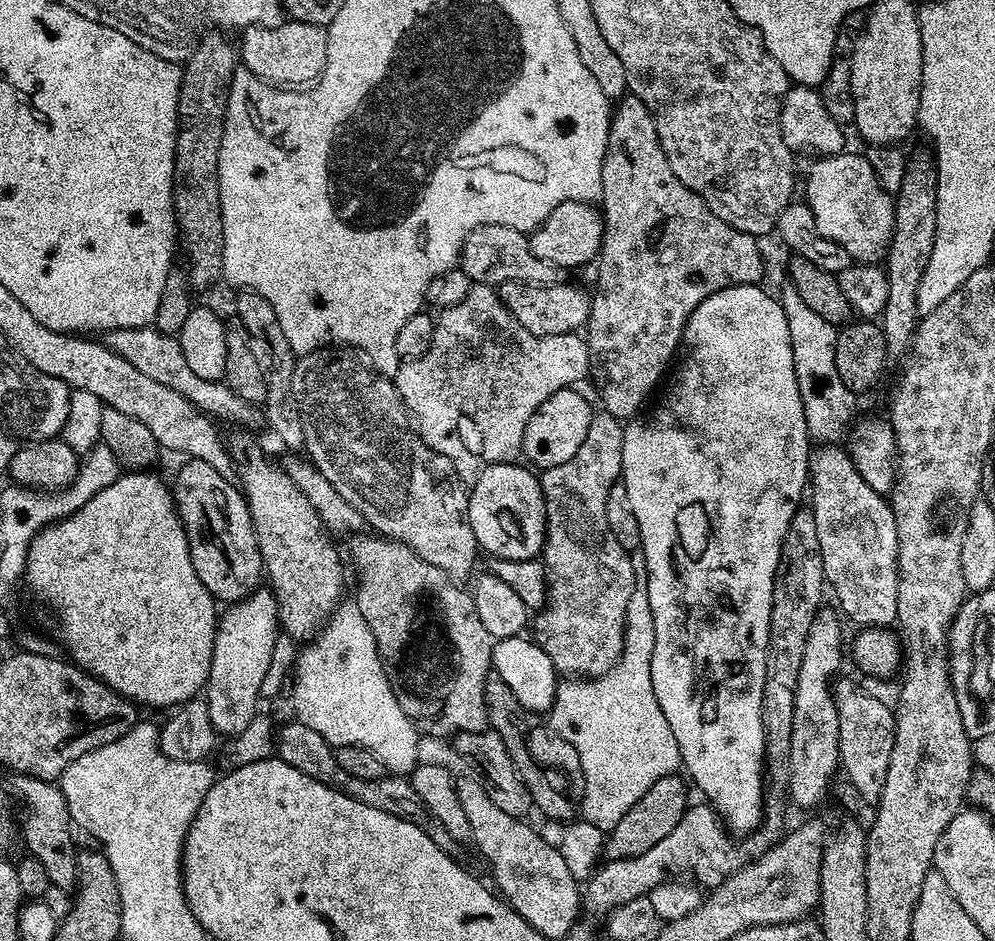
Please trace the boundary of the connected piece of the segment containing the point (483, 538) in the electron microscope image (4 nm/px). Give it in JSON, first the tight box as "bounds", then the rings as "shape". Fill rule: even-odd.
{"bounds":[468,464,546,560],"shape":[[[489,464],[480,471],[468,494],[470,530],[474,530],[477,545],[498,560],[534,560],[544,551],[546,506],[540,478],[531,467],[521,464]]]}

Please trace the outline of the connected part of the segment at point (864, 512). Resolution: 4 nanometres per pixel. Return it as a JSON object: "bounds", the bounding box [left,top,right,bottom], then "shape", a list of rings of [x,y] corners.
{"bounds":[808,446,898,626],"shape":[[[820,446],[808,457],[808,474],[810,477],[810,496],[812,501],[810,507],[814,514],[814,522],[818,530],[818,546],[822,550],[822,566],[824,567],[824,578],[827,587],[836,595],[836,600],[840,603],[839,611],[845,617],[856,623],[856,626],[892,626],[896,624],[896,595],[898,594],[898,526],[894,522],[891,503],[881,493],[870,490],[866,482],[862,482],[862,474],[854,466],[854,462],[848,457],[847,451],[838,446]]]}

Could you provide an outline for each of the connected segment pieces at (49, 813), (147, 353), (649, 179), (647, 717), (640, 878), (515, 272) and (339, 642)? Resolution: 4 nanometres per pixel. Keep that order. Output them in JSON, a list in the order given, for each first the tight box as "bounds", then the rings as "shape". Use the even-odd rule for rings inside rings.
[{"bounds":[10,774,78,892],"shape":[[[20,774],[10,784],[11,791],[24,803],[24,821],[19,821],[18,828],[24,831],[24,844],[27,855],[38,858],[42,866],[46,866],[46,874],[50,874],[50,882],[62,890],[72,892],[77,887],[76,857],[78,847],[72,841],[73,825],[70,823],[66,798],[59,787],[51,780],[41,780],[38,776]]]},{"bounds":[102,326,266,430],"shape":[[[155,326],[115,328],[103,333],[102,342],[110,350],[114,350],[114,354],[118,354],[118,358],[126,358],[126,362],[130,362],[130,366],[134,366],[138,370],[142,370],[142,374],[154,378],[154,382],[162,382],[162,386],[170,386],[170,390],[178,390],[178,394],[182,394],[182,398],[186,398],[199,412],[211,416],[215,421],[226,420],[230,424],[240,424],[236,426],[244,430],[253,430],[252,428],[265,423],[266,412],[261,405],[246,402],[246,398],[242,398],[242,394],[238,394],[230,385],[219,380],[207,381],[204,378],[198,378],[190,370],[177,337],[162,334]]]},{"bounds":[586,94,764,422],"shape":[[[625,94],[615,101],[610,112],[608,122],[608,141],[606,150],[602,153],[600,161],[600,200],[602,201],[602,215],[604,218],[604,237],[600,243],[600,255],[596,268],[596,293],[591,293],[591,304],[589,306],[588,320],[586,323],[586,343],[588,346],[588,366],[590,369],[590,380],[596,383],[596,392],[600,395],[603,411],[609,412],[617,420],[624,422],[635,417],[636,412],[648,400],[648,395],[660,384],[672,355],[678,352],[684,339],[684,327],[694,314],[694,310],[710,294],[718,294],[718,290],[738,286],[739,284],[760,284],[764,276],[764,260],[760,257],[760,248],[757,237],[746,234],[742,230],[734,230],[694,190],[690,190],[682,182],[678,182],[678,174],[670,170],[670,162],[658,142],[658,130],[654,126],[654,118],[650,110],[638,97]]]},{"bounds":[550,554,681,834],"shape":[[[632,554],[630,555],[630,566],[634,566],[636,585],[634,586],[634,594],[630,594],[630,606],[626,606],[624,649],[620,655],[619,662],[606,674],[595,678],[561,679],[556,685],[556,698],[550,709],[550,727],[552,731],[555,732],[557,736],[566,738],[566,742],[570,742],[570,746],[574,746],[574,750],[578,750],[578,758],[582,762],[582,770],[584,771],[584,796],[580,799],[578,805],[579,815],[583,817],[583,819],[590,821],[594,826],[598,826],[605,834],[614,826],[618,826],[622,814],[626,814],[626,810],[630,810],[630,806],[634,806],[634,802],[638,802],[638,798],[642,798],[642,794],[646,794],[646,790],[650,790],[650,786],[654,786],[654,782],[658,782],[658,778],[671,776],[681,767],[678,742],[674,742],[674,733],[670,730],[670,722],[666,722],[666,714],[662,714],[662,706],[658,706],[658,698],[654,698],[654,682],[650,682],[650,658],[654,654],[654,614],[650,614],[646,558],[642,554]]]},{"bounds":[582,803,749,921],"shape":[[[699,803],[689,806],[678,826],[674,826],[674,830],[670,830],[670,834],[666,834],[666,838],[662,838],[658,846],[650,846],[646,854],[601,863],[588,877],[588,889],[585,887],[582,892],[582,908],[586,916],[603,921],[623,903],[639,896],[647,896],[652,889],[665,883],[667,876],[664,875],[667,872],[696,872],[695,883],[705,884],[705,889],[711,890],[717,888],[726,876],[743,868],[749,859],[747,850],[732,841],[735,839],[724,827],[724,821],[711,804]]]},{"bounds":[458,224,561,286],"shape":[[[487,224],[476,228],[464,240],[458,266],[472,279],[473,284],[499,286],[516,281],[522,284],[551,285],[561,279],[561,269],[550,262],[542,262],[528,245],[528,236],[519,228]]]},{"bounds":[290,598,421,774],"shape":[[[348,598],[337,604],[324,627],[299,649],[295,657],[290,690],[291,686],[295,719],[301,724],[310,726],[310,730],[318,730],[318,734],[322,734],[327,744],[336,748],[351,744],[362,746],[373,752],[384,763],[385,769],[392,774],[411,773],[421,759],[421,733],[398,704],[392,683],[388,680],[386,665],[380,659],[376,635],[366,624],[366,618],[362,616],[362,610],[356,605],[355,599]]]}]

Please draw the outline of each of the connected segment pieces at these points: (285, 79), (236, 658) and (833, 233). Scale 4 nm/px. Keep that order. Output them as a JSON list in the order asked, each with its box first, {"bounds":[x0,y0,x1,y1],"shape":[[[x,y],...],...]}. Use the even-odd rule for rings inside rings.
[{"bounds":[238,18,330,86],"shape":[[[288,18],[283,24],[269,28],[251,24],[241,36],[244,37],[238,40],[238,51],[243,67],[273,86],[311,85],[328,67],[330,36],[321,25]]]},{"bounds":[206,586,281,737],"shape":[[[261,586],[244,600],[229,603],[216,626],[210,674],[206,685],[206,703],[210,722],[221,737],[242,734],[257,716],[256,700],[261,699],[262,680],[270,670],[276,638],[281,635],[280,611],[276,595]],[[208,692],[208,696],[207,696]]]},{"bounds":[804,150,896,264],"shape":[[[845,150],[839,152],[836,156],[826,156],[817,159],[813,164],[816,165],[808,172],[808,185],[805,186],[804,192],[808,195],[806,203],[808,209],[814,214],[814,223],[818,226],[818,234],[822,234],[822,238],[830,238],[830,242],[838,242],[838,246],[842,246],[842,250],[846,250],[846,254],[850,254],[853,261],[862,264],[874,264],[883,261],[888,254],[888,243],[892,241],[892,231],[896,228],[896,205],[890,193],[878,182],[878,178],[872,169],[872,163],[869,162],[867,155],[860,153],[859,156],[856,152]]]}]

